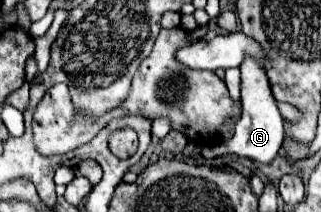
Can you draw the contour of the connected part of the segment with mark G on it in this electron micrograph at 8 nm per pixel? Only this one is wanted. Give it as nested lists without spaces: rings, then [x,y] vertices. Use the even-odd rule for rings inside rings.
[[[245,57],[245,61],[241,63],[241,105],[243,105],[243,115],[235,125],[233,137],[223,141],[221,145],[205,145],[201,155],[205,159],[217,159],[227,153],[237,153],[237,155],[245,155],[259,163],[271,163],[277,151],[281,149],[281,143],[285,137],[283,117],[271,93],[267,73],[261,69],[261,65],[257,65],[257,61],[253,61],[253,57]]]

